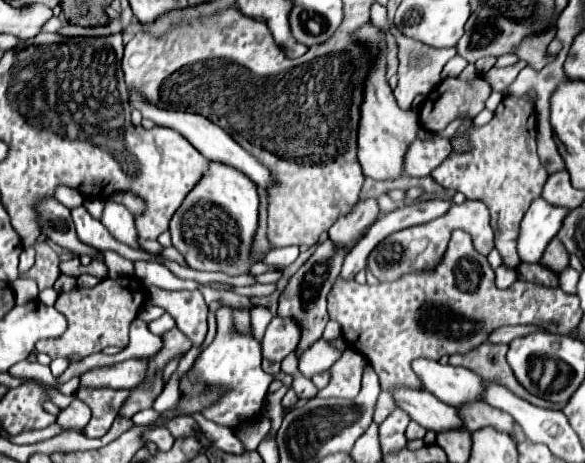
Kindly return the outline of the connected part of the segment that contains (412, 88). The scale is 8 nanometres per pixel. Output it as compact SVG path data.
M407 37L397 39L399 59L399 85L393 91L401 109L411 109L415 95L427 95L441 83L443 65L455 57L455 49L435 51L423 43L415 43Z

